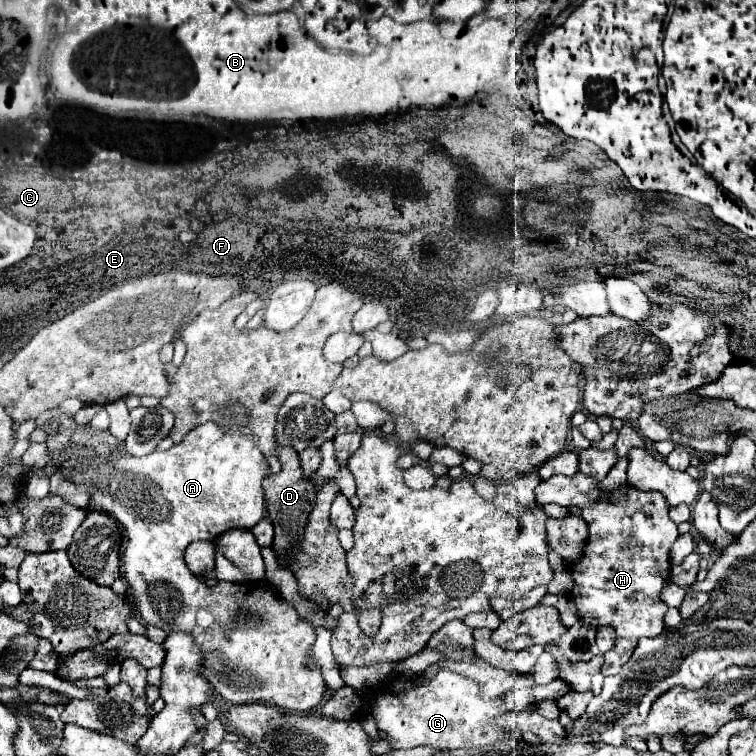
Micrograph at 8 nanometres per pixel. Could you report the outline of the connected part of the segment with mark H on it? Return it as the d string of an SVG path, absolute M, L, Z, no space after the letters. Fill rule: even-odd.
M574 474L574 476L552 476L546 482L540 484L548 484L548 482L580 482L586 484L580 486L580 492L586 492L586 496L580 500L580 508L584 514L584 520L588 522L590 534L584 546L584 552L580 556L580 560L572 562L572 578L574 578L574 588L572 588L572 596L578 608L578 616L592 628L602 628L602 626L612 626L616 630L616 648L612 648L612 652L604 654L604 666L602 666L602 674L604 676L612 676L616 674L632 656L638 638L642 636L658 636L664 630L664 612L668 610L668 606L660 600L660 590L668 578L670 572L670 548L678 538L678 526L670 520L668 516L668 502L664 500L664 496L660 496L660 492L640 492L636 488L628 488L622 486L614 492L602 492L596 488L596 482L590 476L584 474Z

